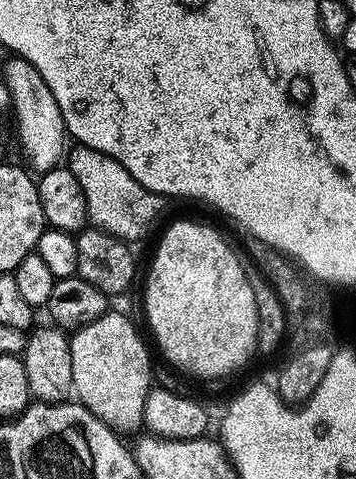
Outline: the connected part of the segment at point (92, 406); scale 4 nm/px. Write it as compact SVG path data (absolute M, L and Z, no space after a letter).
M108 311L96 321L81 326L70 334L71 358L73 359L73 383L71 388L78 404L86 407L97 419L105 422L110 429L124 431L143 425L145 399L153 388L153 364L151 353L143 342L141 334L135 330L135 325L123 313Z

